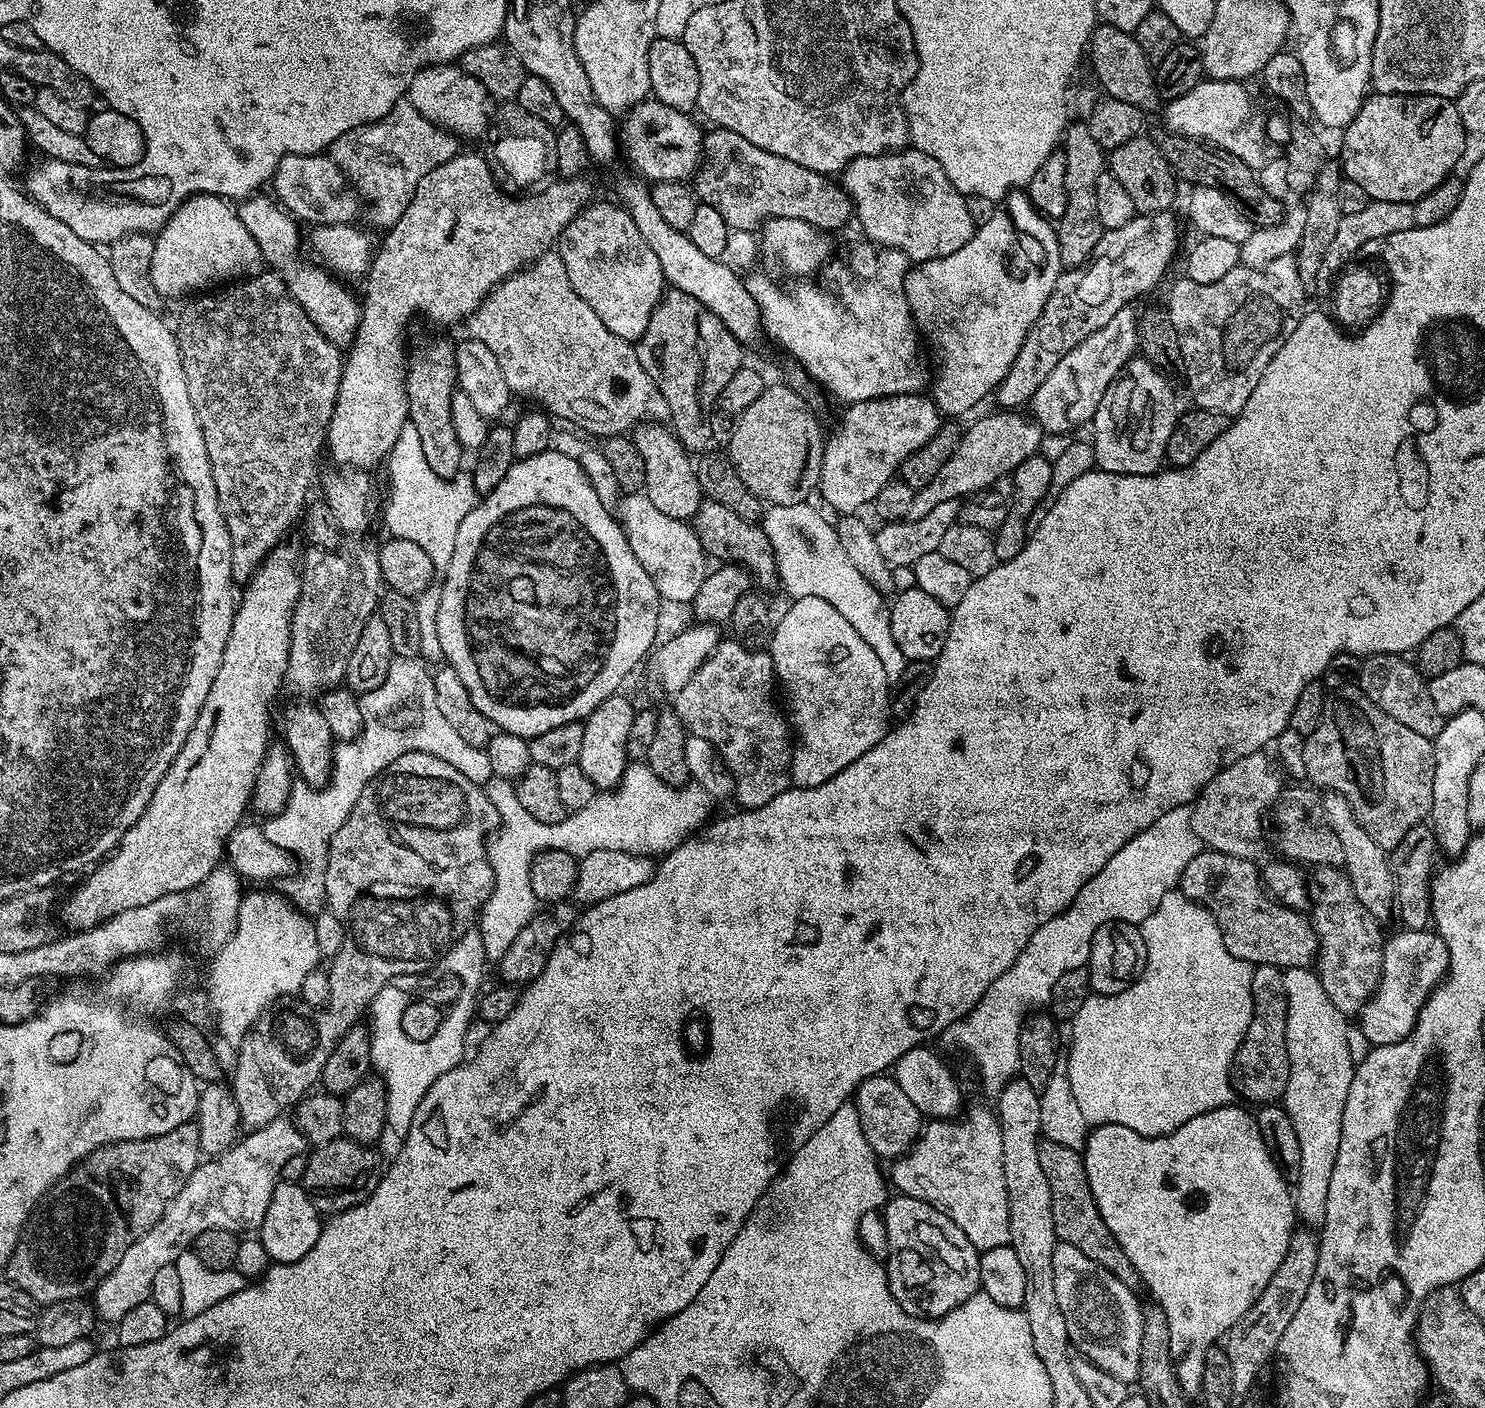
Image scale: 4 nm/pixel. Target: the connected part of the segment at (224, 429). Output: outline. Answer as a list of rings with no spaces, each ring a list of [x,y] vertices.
[[[272,270],[188,301],[180,312],[180,321],[174,324],[174,331],[186,374],[186,390],[190,390],[190,402],[206,438],[218,502],[226,530],[230,530],[232,579],[244,586],[259,570],[261,562],[280,547],[287,537],[284,535],[305,511],[304,499],[316,476],[316,451],[325,447],[328,423],[334,414],[342,352],[324,337],[306,310],[290,295],[283,275]]]

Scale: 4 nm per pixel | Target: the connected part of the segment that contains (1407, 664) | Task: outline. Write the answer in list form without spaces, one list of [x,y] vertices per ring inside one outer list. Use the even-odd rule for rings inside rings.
[[[1395,652],[1363,657],[1358,687],[1374,706],[1378,706],[1378,710],[1386,710],[1394,722],[1402,722],[1402,726],[1414,730],[1414,734],[1422,734],[1433,741],[1442,730],[1446,717],[1438,712],[1434,702],[1430,702],[1428,680],[1421,676],[1420,669],[1411,659]]]

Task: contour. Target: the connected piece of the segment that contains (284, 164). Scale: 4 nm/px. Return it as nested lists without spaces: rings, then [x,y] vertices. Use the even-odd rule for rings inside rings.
[[[290,154],[278,162],[270,181],[271,191],[280,207],[285,208],[297,221],[311,226],[351,225],[362,212],[362,197],[338,170],[328,154]]]

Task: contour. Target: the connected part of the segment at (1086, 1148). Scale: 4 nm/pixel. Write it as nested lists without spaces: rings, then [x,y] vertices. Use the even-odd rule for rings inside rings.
[[[1230,1103],[1224,1108],[1198,1114],[1198,1118],[1190,1118],[1186,1126],[1178,1126],[1178,1130],[1168,1136],[1143,1136],[1134,1134],[1130,1126],[1098,1124],[1089,1131],[1082,1149],[1086,1182],[1090,1184],[1090,1194],[1098,1206],[1098,1214],[1102,1214],[1102,1222],[1106,1222],[1114,1238],[1118,1238],[1118,1246],[1122,1246],[1126,1258],[1130,1258],[1134,1270],[1140,1276],[1141,1285],[1145,1289],[1148,1287],[1148,1292],[1152,1295],[1149,1297],[1158,1306],[1162,1306],[1166,1322],[1170,1322],[1170,1346],[1194,1346],[1194,1350],[1204,1348],[1208,1351],[1221,1338],[1227,1337],[1234,1322],[1238,1322],[1238,1318],[1242,1318],[1242,1314],[1246,1314],[1250,1306],[1254,1306],[1258,1294],[1266,1290],[1270,1278],[1274,1278],[1274,1270],[1282,1266],[1282,1258],[1288,1252],[1290,1238],[1298,1224],[1290,1184],[1284,1181],[1285,1173],[1270,1154],[1270,1150],[1266,1150],[1266,1142],[1262,1142],[1255,1115],[1244,1108],[1236,1107],[1235,1103]]]

